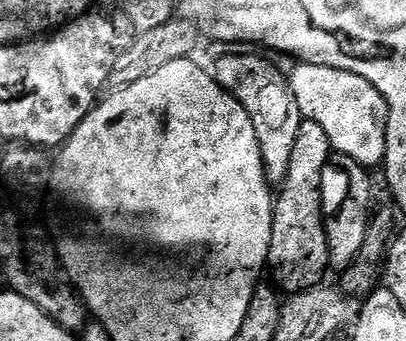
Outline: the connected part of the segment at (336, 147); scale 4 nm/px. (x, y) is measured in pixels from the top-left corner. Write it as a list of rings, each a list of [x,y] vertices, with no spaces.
[[[300,63],[290,82],[301,116],[326,129],[326,137],[330,137],[330,145],[337,156],[350,157],[369,169],[383,164],[388,148],[388,106],[370,81],[342,69]]]

